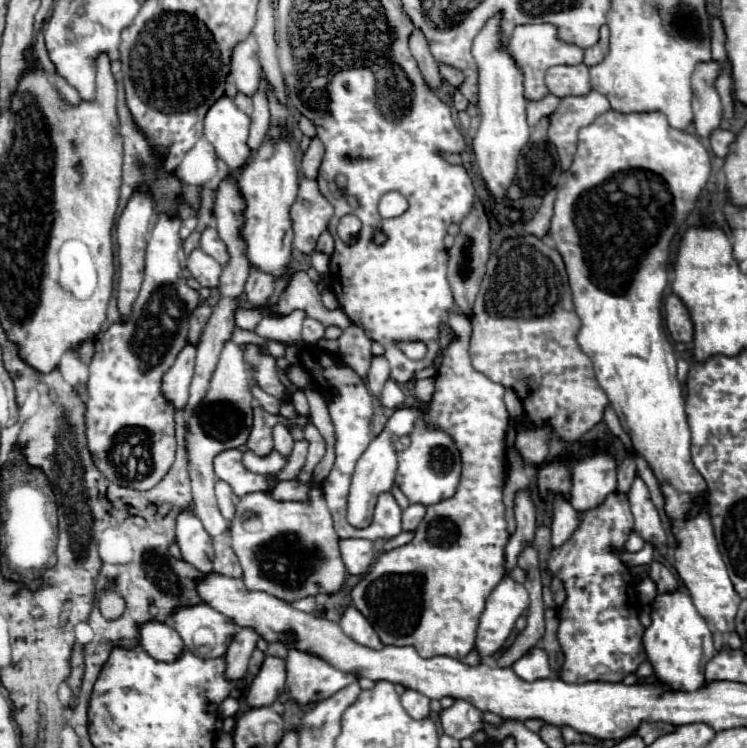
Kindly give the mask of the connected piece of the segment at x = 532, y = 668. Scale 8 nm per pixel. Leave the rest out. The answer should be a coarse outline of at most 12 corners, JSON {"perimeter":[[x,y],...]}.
{"perimeter":[[534,647],[512,665],[524,681],[552,675],[548,655]]}

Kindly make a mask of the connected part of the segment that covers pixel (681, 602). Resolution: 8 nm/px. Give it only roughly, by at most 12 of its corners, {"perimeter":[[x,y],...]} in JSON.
{"perimeter":[[682,589],[658,593],[644,649],[672,689],[704,685],[714,639]]}

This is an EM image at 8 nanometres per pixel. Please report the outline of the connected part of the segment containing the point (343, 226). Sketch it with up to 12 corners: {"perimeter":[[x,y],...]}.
{"perimeter":[[354,215],[338,223],[340,239],[354,245],[360,221]]}

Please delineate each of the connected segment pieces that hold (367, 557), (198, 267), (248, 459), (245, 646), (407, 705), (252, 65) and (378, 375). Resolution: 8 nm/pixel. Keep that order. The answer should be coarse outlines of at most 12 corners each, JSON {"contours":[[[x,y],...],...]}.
{"contours":[[[342,539],[342,561],[364,575],[374,559],[372,541]],[[202,249],[188,255],[188,271],[214,289],[222,267]],[[276,449],[268,457],[244,455],[242,463],[252,473],[278,473],[288,457]],[[238,629],[226,651],[226,677],[242,679],[258,633]],[[406,691],[402,707],[414,719],[426,719],[430,699],[418,691]],[[254,35],[234,47],[232,71],[238,91],[258,89],[262,67]],[[376,357],[368,371],[372,395],[380,395],[390,377],[384,357]]]}

